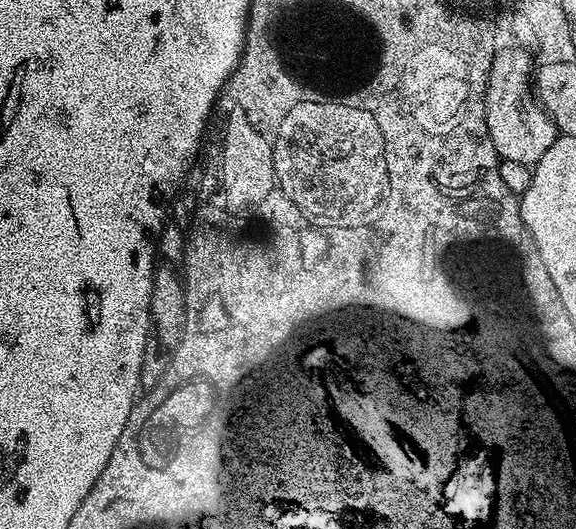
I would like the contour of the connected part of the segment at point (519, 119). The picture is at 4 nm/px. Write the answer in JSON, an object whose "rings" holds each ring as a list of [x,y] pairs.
{"rings":[[[501,53],[492,62],[488,87],[484,93],[486,128],[490,132],[490,140],[494,140],[496,155],[501,160],[515,160],[518,164],[533,167],[538,160],[542,160],[542,156],[546,156],[546,148],[556,142],[558,131],[552,117],[540,105],[534,93],[533,55],[520,53]]]}

